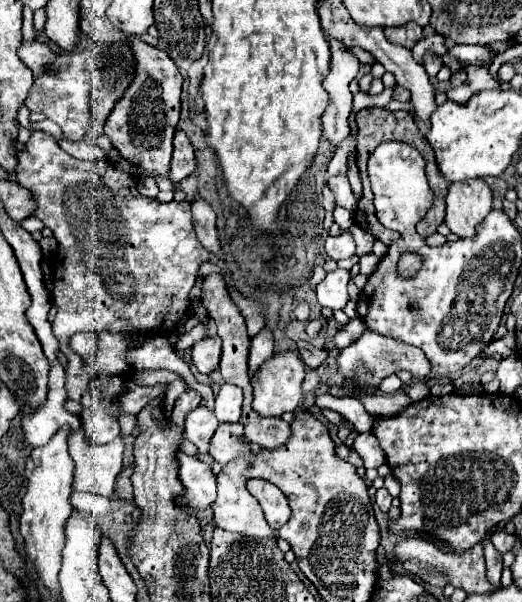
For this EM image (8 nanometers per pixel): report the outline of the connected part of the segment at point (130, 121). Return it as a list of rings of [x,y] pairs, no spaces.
[[[130,38],[130,46],[136,56],[136,76],[122,100],[108,116],[104,134],[126,160],[140,168],[166,176],[170,172],[172,138],[180,118],[180,90],[184,80],[164,50],[140,42],[138,38]]]

